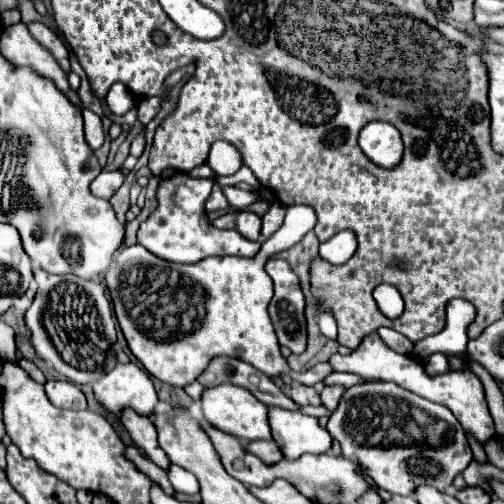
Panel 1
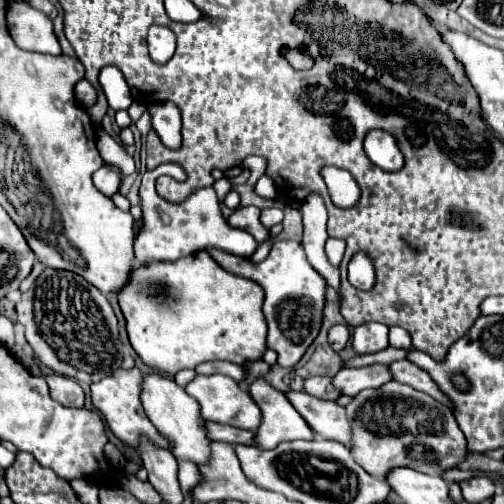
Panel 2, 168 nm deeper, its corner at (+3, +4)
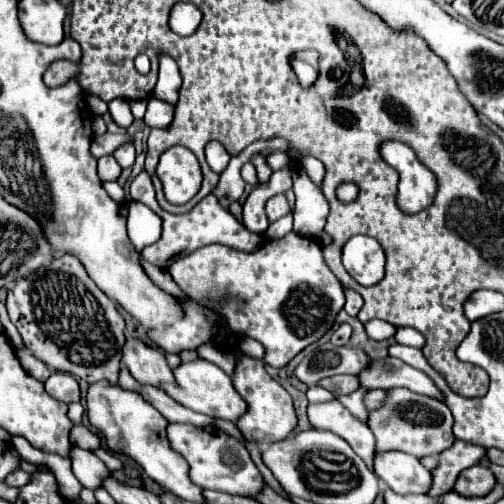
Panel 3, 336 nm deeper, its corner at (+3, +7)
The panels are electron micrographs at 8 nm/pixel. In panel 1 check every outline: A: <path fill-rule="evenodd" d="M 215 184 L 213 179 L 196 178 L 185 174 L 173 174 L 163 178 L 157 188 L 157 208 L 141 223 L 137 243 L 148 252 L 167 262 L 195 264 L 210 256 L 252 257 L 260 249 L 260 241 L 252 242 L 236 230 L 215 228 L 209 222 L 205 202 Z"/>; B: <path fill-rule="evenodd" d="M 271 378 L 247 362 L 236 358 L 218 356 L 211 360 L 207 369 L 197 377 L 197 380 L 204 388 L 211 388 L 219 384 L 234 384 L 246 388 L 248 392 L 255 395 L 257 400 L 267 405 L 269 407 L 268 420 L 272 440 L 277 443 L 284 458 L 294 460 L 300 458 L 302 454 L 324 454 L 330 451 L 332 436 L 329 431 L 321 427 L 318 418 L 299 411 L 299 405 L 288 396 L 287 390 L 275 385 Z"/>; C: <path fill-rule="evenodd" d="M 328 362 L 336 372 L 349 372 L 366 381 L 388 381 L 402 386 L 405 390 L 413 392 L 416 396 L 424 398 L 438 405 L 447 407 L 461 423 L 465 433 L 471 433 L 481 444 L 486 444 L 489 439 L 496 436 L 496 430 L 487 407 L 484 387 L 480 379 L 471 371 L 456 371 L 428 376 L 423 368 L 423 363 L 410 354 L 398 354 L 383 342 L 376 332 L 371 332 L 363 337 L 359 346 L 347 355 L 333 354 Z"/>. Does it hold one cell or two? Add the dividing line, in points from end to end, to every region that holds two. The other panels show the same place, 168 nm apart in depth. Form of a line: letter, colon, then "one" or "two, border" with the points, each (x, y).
A: one
B: two, border (269, 407), (273, 405), (298, 411)
C: one

